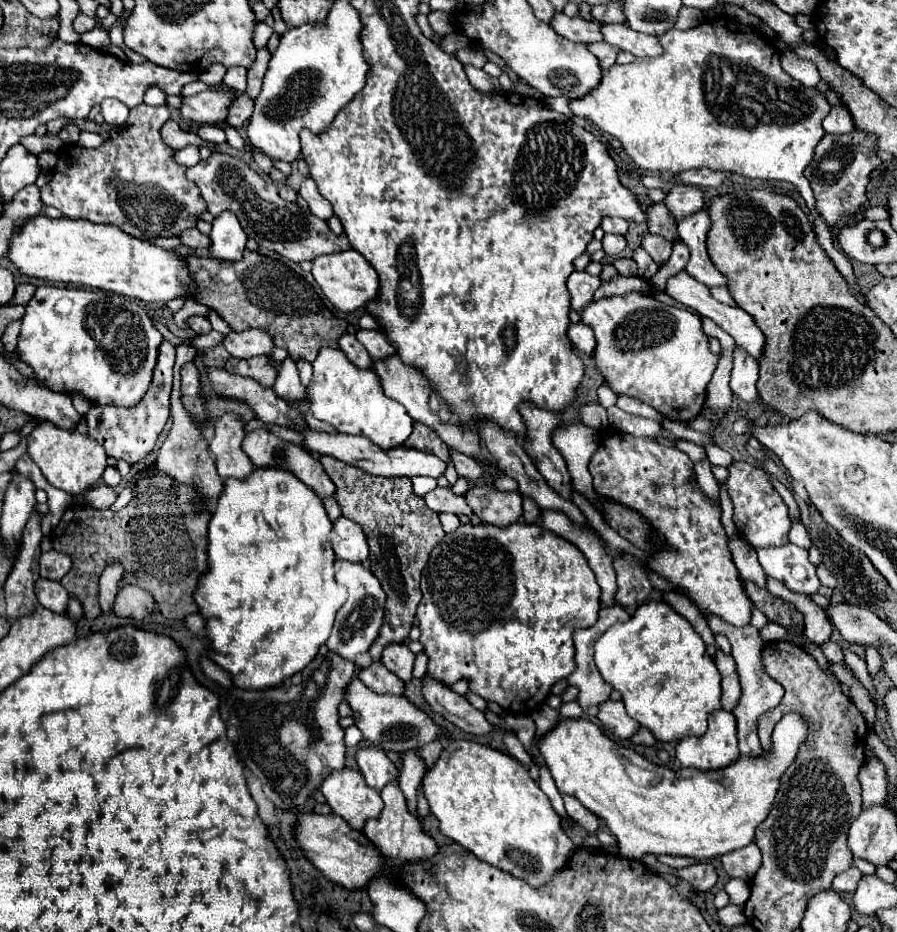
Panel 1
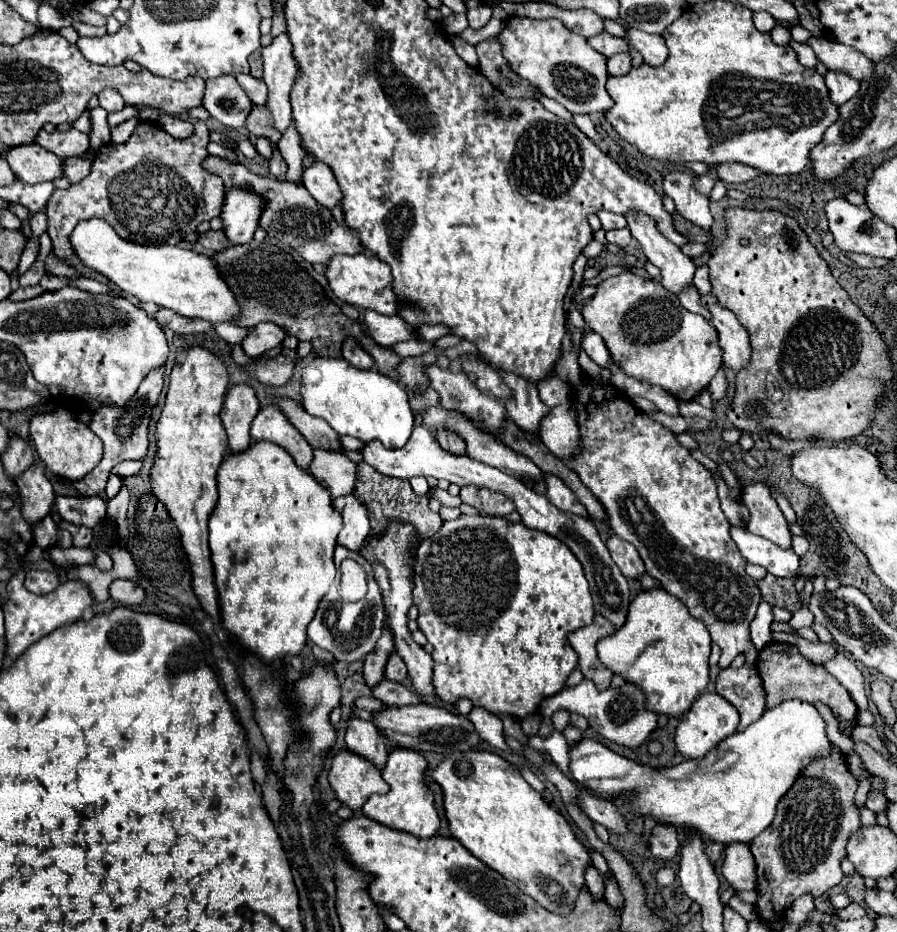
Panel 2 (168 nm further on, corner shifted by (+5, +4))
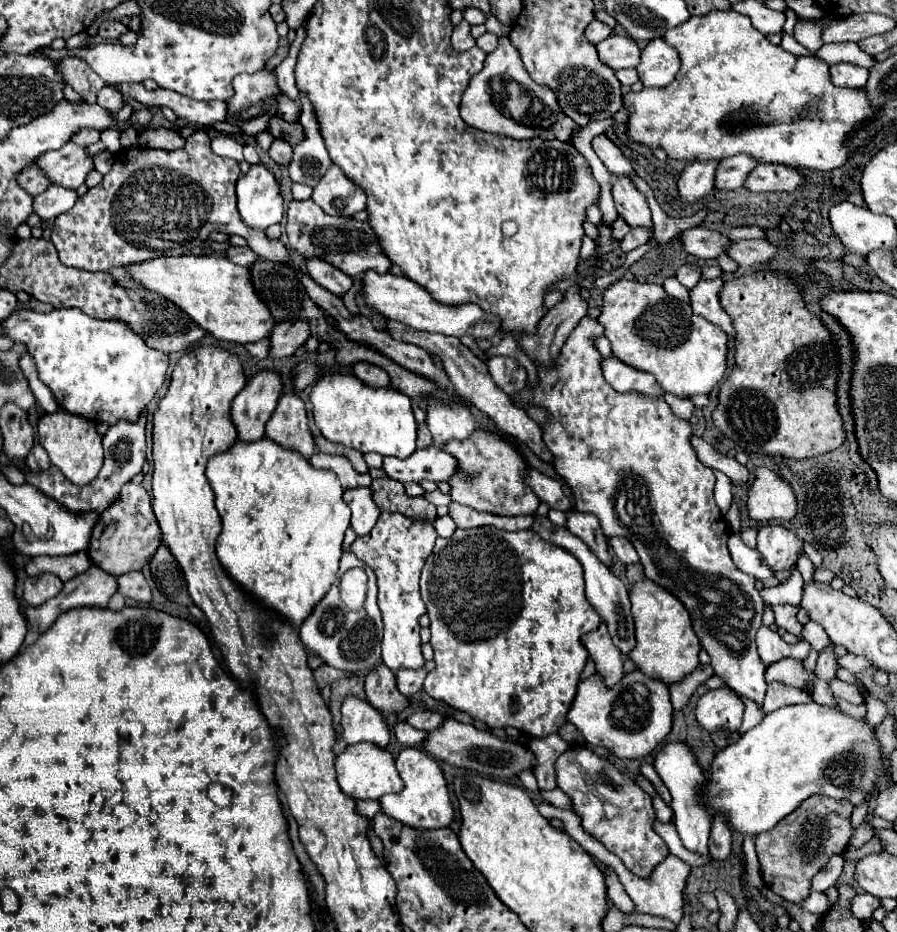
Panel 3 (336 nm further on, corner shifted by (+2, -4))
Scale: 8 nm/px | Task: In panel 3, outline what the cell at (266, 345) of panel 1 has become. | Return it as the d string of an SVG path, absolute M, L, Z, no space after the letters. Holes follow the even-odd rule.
M293 320L293 322L277 324L271 334L271 356L275 358L293 356L295 350L301 348L309 336L311 332L309 332L307 320Z

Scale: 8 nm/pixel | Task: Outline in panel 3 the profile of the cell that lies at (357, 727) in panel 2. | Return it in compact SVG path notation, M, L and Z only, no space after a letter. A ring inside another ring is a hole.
M347 696L341 706L341 726L343 740L347 744L373 742L377 746L387 746L389 742L389 726L381 712L373 708L367 700L357 696Z

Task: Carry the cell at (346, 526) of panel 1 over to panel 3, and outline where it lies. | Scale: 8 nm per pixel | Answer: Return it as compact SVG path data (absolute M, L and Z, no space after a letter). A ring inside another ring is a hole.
M349 488L343 494L345 504L351 508L353 516L351 516L351 526L355 528L355 532L359 536L371 532L371 528L375 526L381 510L377 508L377 504L373 504L371 498L371 488Z

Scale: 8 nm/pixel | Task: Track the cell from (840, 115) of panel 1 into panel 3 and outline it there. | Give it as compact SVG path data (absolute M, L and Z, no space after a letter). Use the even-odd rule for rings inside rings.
M839 62L839 64L831 66L831 80L837 86L859 88L859 86L867 84L867 78L869 78L867 68L861 68L861 66L849 64L849 62Z

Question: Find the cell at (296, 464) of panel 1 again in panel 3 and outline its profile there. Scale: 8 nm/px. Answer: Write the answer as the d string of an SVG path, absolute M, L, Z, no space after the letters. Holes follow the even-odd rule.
M289 392L279 400L271 420L265 426L265 436L285 448L299 450L305 458L311 458L315 442L309 430L305 402L299 394Z

